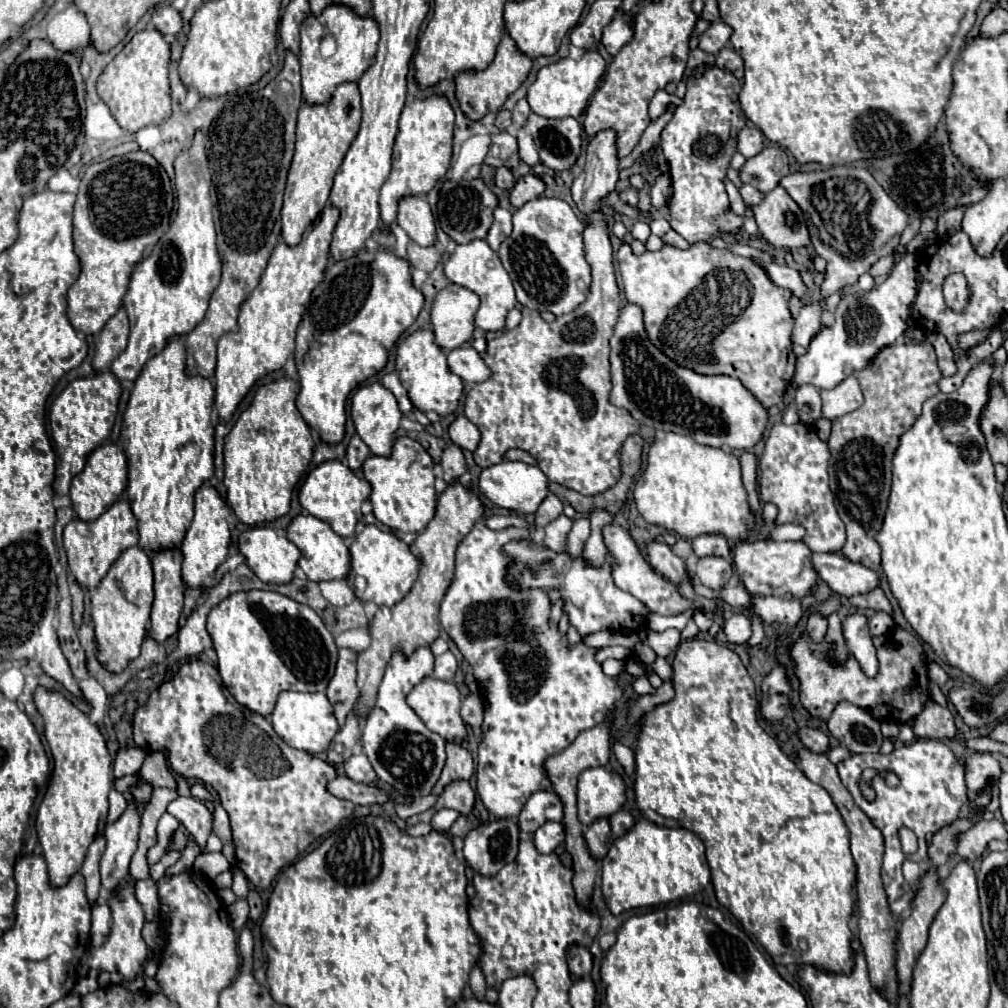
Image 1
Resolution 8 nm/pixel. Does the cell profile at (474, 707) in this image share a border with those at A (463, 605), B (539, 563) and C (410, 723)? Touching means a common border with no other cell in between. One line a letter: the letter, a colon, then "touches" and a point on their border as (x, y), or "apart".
A: touches (483, 717)
B: apart
C: apart

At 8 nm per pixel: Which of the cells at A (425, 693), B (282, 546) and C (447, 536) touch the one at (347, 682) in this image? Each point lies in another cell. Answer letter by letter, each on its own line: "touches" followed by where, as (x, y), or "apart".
A: apart
B: apart
C: touches (356, 678)

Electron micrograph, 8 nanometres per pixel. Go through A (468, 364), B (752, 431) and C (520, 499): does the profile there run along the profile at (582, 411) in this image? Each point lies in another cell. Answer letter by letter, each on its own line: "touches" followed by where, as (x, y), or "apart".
A: touches (488, 369)
B: touches (610, 374)
C: touches (543, 473)

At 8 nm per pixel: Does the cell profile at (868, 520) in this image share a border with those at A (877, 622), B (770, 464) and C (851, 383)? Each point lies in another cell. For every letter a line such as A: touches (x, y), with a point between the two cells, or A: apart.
A: apart
B: touches (834, 497)
C: touches (857, 407)

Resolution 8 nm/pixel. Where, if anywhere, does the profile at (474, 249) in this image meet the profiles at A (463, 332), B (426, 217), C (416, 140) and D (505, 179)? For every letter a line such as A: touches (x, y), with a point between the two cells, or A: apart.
A: touches (476, 295)
B: apart
C: apart
D: apart

